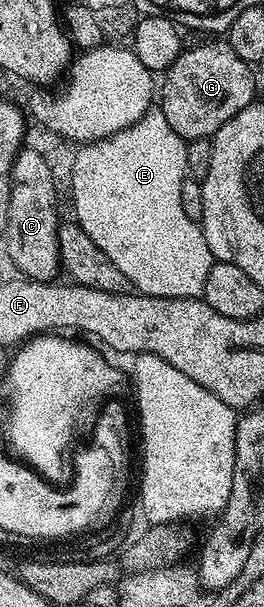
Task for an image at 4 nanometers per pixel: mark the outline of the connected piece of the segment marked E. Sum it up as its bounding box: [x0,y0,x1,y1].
[69,110,213,298]

